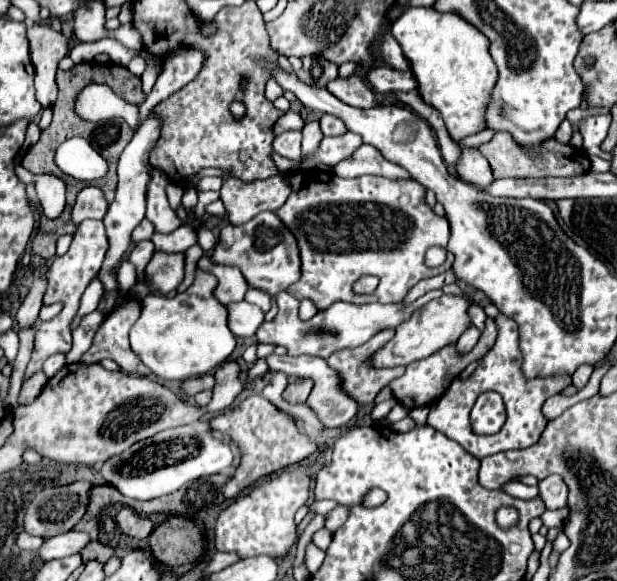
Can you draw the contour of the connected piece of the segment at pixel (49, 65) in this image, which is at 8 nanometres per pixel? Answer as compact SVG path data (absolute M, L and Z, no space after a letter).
M33 25L27 29L29 47L31 47L31 61L35 65L35 89L37 99L45 107L53 105L57 97L57 85L55 85L55 71L61 57L69 53L67 39L51 29L49 25Z

